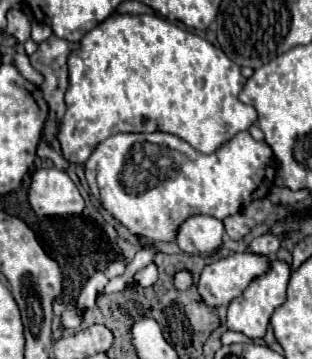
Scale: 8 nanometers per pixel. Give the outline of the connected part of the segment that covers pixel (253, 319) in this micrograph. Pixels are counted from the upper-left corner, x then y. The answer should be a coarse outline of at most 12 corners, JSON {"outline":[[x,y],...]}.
{"outline":[[272,259],[228,305],[228,329],[262,339],[292,271]]}

